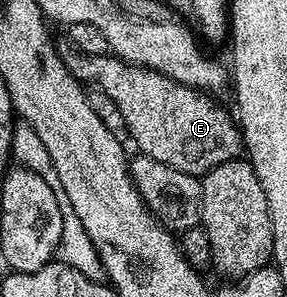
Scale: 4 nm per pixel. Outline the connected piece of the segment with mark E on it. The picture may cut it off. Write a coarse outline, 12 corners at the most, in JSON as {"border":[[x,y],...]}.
{"border":[[57,42],[123,112],[140,153],[203,176],[241,158],[216,97],[116,54]]}

